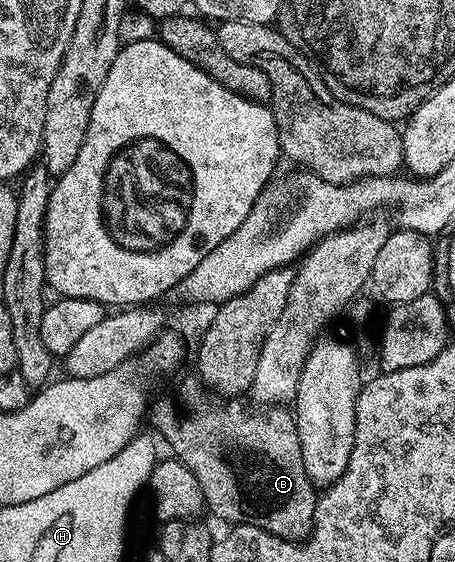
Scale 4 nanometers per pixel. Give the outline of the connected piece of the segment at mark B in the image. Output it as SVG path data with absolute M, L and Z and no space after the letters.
M188 386L178 387L176 398L180 401L180 410L184 414L175 414L174 411L168 410L157 420L156 426L164 433L164 438L168 441L169 448L172 449L169 451L171 451L179 462L186 464L186 468L190 468L190 472L194 472L194 476L198 479L198 488L202 488L202 496L204 497L207 513L209 515L212 513L214 517L228 522L224 524L257 526L263 530L271 530L274 536L278 536L287 542L305 541L308 535L312 533L312 521L314 520L314 512L316 511L318 490L317 487L313 486L310 476L306 476L306 464L302 464L302 448L298 444L298 432L296 431L296 419L293 411L280 404L249 405L247 401L244 403L244 400L225 400L207 388L199 389L191 390Z

